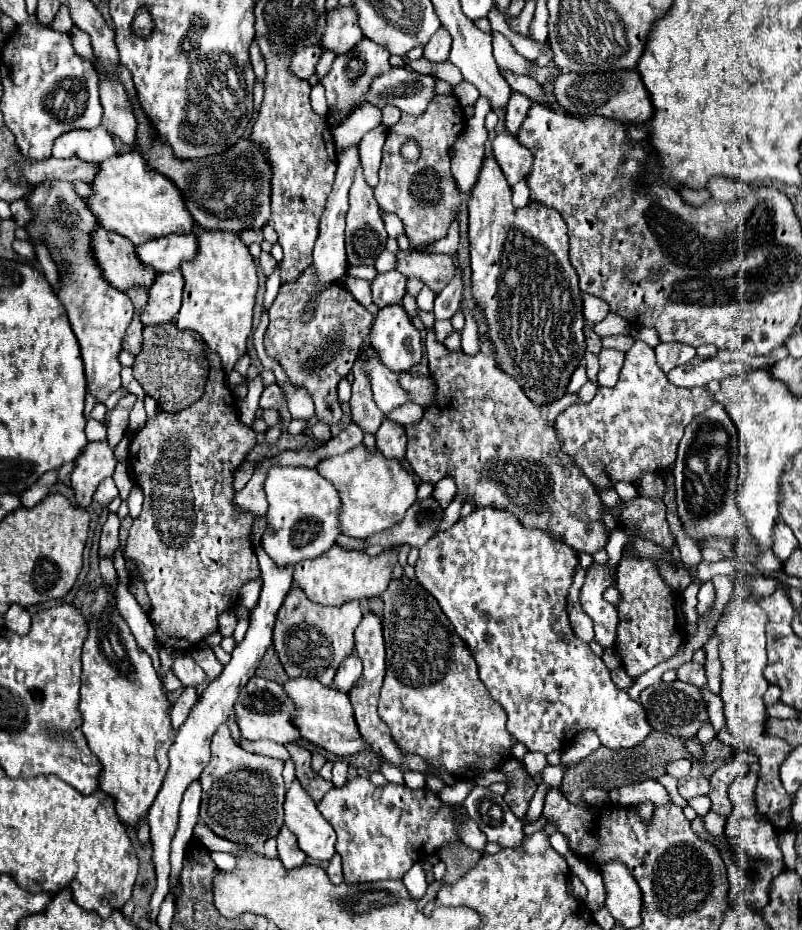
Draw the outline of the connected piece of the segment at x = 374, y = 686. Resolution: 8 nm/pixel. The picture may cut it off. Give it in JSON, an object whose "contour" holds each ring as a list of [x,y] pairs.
{"contour":[[[367,612],[361,620],[361,624],[355,630],[355,650],[359,654],[359,658],[363,660],[363,674],[361,680],[351,688],[349,692],[349,700],[353,706],[353,716],[357,720],[357,728],[361,732],[361,738],[365,740],[365,744],[369,746],[369,750],[373,754],[377,754],[383,762],[397,766],[401,770],[413,770],[413,772],[421,772],[421,774],[431,774],[429,764],[425,764],[425,760],[421,760],[421,756],[405,756],[401,752],[401,748],[397,748],[389,726],[385,722],[381,722],[381,718],[377,716],[377,700],[379,700],[379,690],[383,684],[383,676],[385,676],[385,642],[383,642],[383,628],[381,628],[381,618]]]}

